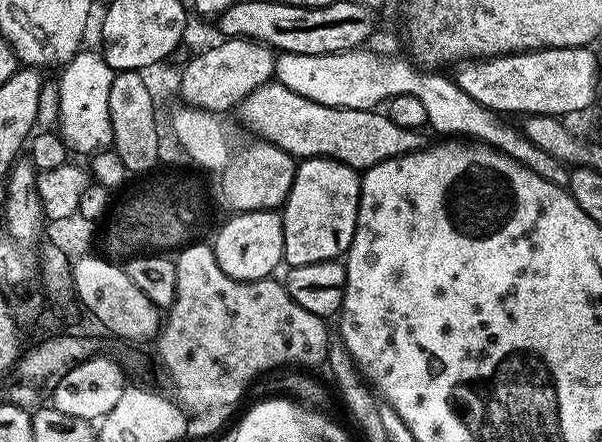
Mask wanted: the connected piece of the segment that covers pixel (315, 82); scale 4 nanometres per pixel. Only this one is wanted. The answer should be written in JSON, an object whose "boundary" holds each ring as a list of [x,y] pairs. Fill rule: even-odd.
{"boundary":[[[366,48],[320,56],[281,53],[275,59],[274,78],[297,95],[329,107],[375,109],[398,95],[414,95],[416,100],[423,102],[427,125],[442,134],[440,136],[471,138],[483,145],[494,147],[550,183],[565,187],[569,185],[569,167],[548,152],[541,151],[524,137],[517,127],[506,126],[503,123],[505,121],[495,111],[468,96],[455,79],[449,79],[442,75],[445,73],[436,70],[430,71],[415,66],[407,57],[386,55]]]}

